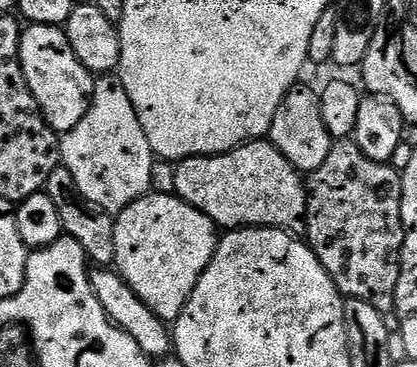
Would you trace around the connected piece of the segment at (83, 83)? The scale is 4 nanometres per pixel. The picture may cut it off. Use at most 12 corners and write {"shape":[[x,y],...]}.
{"shape":[[26,25],[19,56],[45,123],[71,132],[95,78],[60,26]]}

